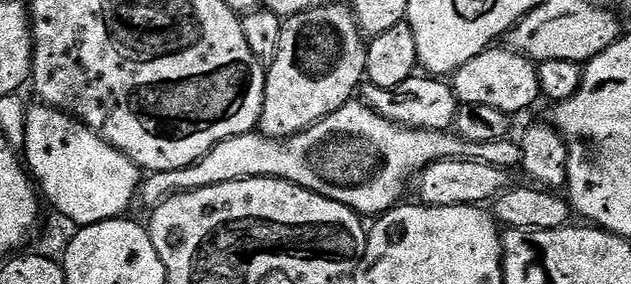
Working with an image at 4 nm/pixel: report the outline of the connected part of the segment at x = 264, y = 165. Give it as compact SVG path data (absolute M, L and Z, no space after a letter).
M349 102L314 126L295 132L285 140L271 140L269 136L261 136L259 131L226 138L190 166L151 173L138 189L138 200L146 209L153 210L174 192L193 192L222 182L274 176L345 204L361 217L376 218L391 212L405 199L408 183L411 180L413 183L425 168L439 160L464 157L512 170L515 164L517 167L523 161L524 150L512 138L470 144L452 130L427 132L421 128L404 128L382 118L382 114L363 102Z

